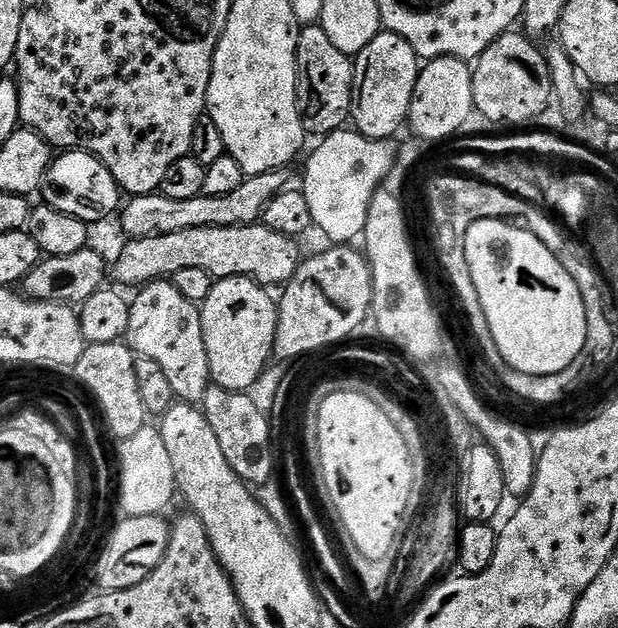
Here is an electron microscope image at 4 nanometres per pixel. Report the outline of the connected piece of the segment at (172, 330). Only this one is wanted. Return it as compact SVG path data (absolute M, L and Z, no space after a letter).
M172 281L146 283L132 296L127 342L134 355L155 361L182 403L200 404L211 385L207 345L203 345L203 321L198 304L187 301Z

